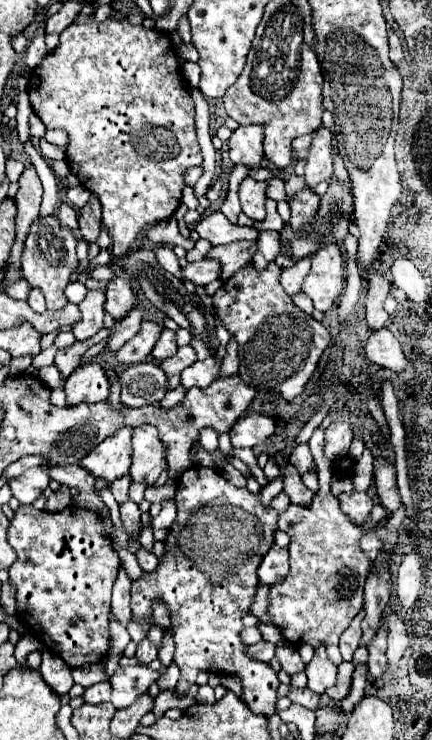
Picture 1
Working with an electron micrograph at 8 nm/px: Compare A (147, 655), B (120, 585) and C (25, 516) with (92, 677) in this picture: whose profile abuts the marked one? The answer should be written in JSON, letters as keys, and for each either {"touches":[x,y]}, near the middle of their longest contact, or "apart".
{"A":"apart","B":"apart","C":{"touches":[86,664]}}

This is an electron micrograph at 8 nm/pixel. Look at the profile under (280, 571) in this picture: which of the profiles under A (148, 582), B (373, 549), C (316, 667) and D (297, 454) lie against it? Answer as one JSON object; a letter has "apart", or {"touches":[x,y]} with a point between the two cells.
{"A":{"touches":[260,563]},"B":"apart","C":"apart","D":"apart"}

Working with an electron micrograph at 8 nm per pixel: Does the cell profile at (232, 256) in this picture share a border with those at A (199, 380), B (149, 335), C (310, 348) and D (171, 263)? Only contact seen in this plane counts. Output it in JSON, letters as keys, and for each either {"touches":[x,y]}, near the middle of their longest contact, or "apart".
{"A":"apart","B":"apart","C":{"touches":[237,273]},"D":"apart"}

